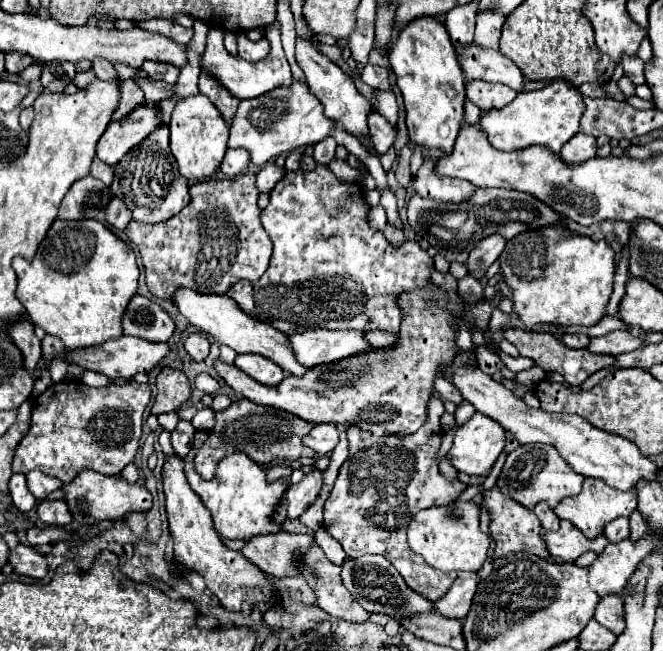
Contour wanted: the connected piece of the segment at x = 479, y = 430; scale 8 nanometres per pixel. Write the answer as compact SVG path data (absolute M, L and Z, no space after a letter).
M474 413L474 417L470 421L466 421L464 425L458 427L458 431L454 435L454 445L448 451L448 457L458 471L464 471L468 475L486 475L486 473L490 473L492 465L496 463L496 459L500 457L504 447L506 447L506 429L500 423L496 423L494 419L490 419L488 415Z

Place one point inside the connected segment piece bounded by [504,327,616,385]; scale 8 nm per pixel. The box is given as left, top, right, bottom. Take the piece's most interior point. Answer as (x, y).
(575, 365)

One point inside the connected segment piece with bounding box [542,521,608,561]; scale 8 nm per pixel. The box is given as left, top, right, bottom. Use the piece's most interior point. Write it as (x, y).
(566, 544)

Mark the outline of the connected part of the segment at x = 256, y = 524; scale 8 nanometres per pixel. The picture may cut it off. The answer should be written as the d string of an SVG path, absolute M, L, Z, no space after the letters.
M196 431L194 435L194 443L192 443L192 451L184 457L186 461L186 479L192 485L192 489L200 495L202 503L208 507L208 511L212 513L214 519L214 529L228 539L250 539L254 535L264 535L264 533L272 533L272 531L280 531L278 525L274 525L268 517L274 513L282 493L284 493L284 481L276 481L276 483L268 483L266 481L266 471L252 461L248 455L244 455L242 451L236 451L232 455L226 455L220 463L218 463L218 471L214 475L214 479L204 481L192 465L194 453L204 445L204 441L208 439L208 431Z

